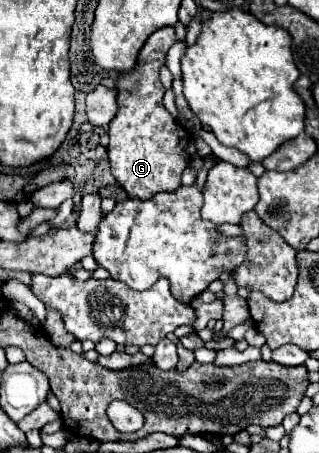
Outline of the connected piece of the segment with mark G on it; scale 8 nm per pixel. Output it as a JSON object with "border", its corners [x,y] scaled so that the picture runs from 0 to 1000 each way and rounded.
{"border":[[[539,57],[489,66],[445,102],[426,150],[382,163],[364,181],[370,252],[345,269],[339,287],[339,349],[357,393],[401,424],[408,437],[464,442],[483,428],[558,419],[571,411],[564,384],[602,353],[596,340],[552,340],[564,322],[564,274],[508,230],[514,190],[495,172],[495,155],[520,132],[520,115],[552,88],[558,84]]]}

